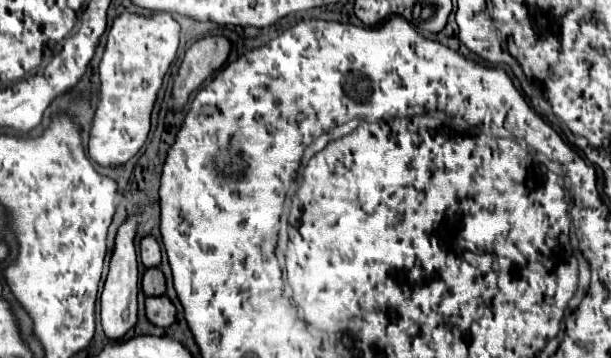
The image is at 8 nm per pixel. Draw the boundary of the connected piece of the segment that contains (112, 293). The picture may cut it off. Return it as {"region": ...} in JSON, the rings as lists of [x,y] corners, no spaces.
{"region":[[[131,216],[119,228],[115,238],[115,250],[109,264],[109,274],[101,294],[101,326],[105,336],[111,340],[119,340],[121,336],[125,336],[137,322],[137,254],[133,246],[135,230],[137,230],[137,216]]]}

